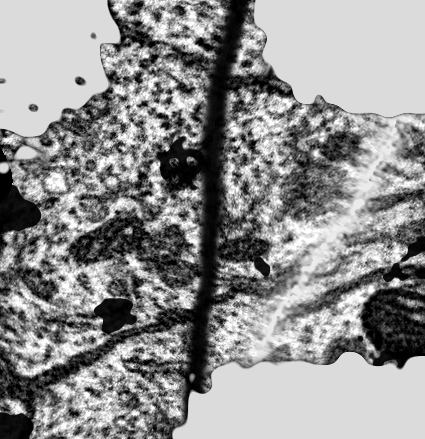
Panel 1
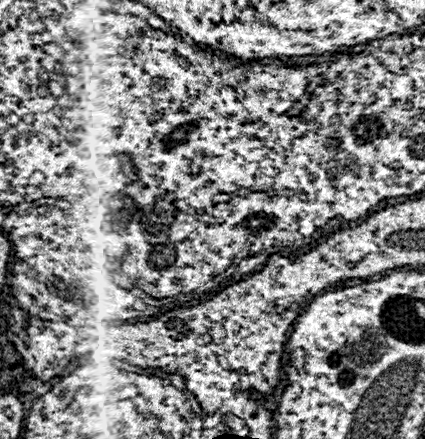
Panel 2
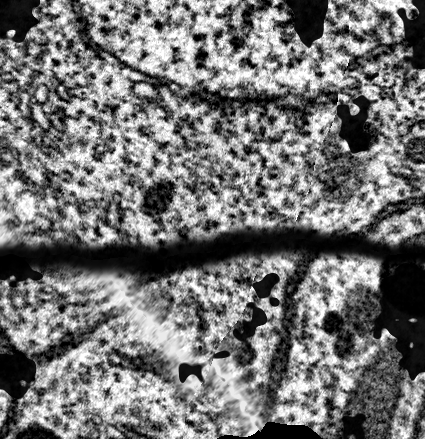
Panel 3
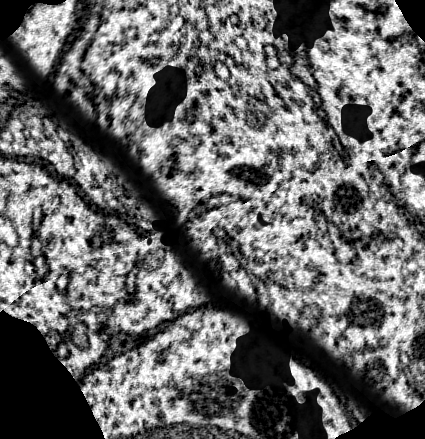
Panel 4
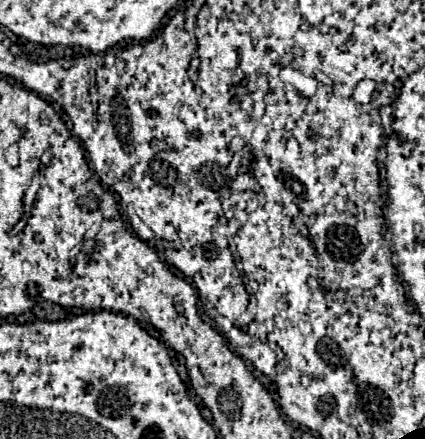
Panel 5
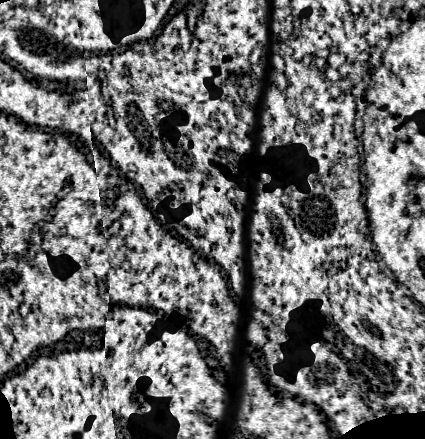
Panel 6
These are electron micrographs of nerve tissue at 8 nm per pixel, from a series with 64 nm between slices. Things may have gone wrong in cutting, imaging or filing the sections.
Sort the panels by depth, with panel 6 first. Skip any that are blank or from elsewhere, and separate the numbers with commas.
6, 5, 4, 2, 3, 1

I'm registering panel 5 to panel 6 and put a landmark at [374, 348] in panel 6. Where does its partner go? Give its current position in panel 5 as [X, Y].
[379, 381]

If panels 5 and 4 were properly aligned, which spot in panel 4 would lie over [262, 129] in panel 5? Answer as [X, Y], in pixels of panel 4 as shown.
[199, 139]

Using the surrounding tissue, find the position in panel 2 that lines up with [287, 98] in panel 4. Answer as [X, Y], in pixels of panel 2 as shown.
[166, 48]

